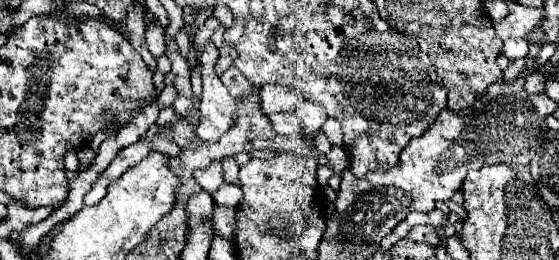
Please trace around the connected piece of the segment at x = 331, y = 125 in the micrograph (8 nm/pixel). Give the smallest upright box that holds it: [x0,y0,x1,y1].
[323,118,343,142]

